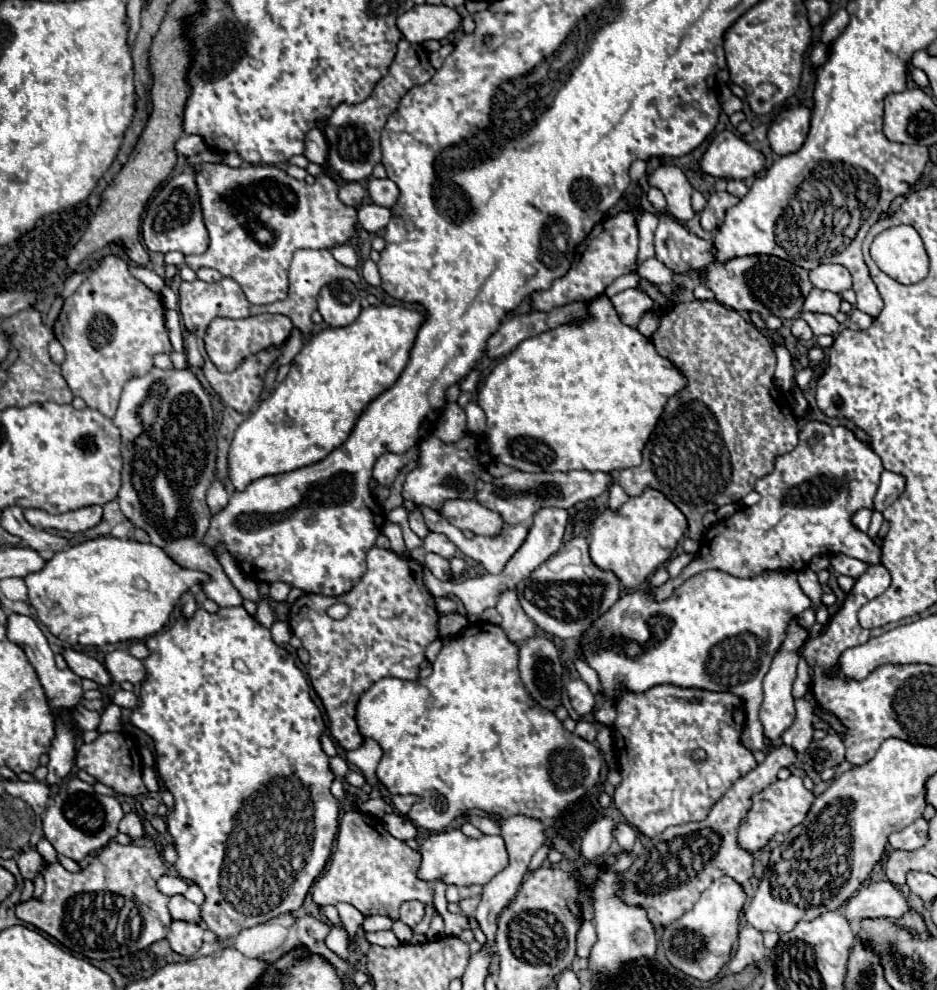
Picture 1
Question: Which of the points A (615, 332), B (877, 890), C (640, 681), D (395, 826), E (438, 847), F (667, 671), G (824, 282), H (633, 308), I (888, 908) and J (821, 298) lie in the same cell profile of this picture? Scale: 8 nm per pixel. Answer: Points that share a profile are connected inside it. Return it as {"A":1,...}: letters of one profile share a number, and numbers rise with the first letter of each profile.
{"A":1,"B":2,"C":3,"D":4,"E":5,"F":3,"G":6,"H":7,"I":2,"J":8}

